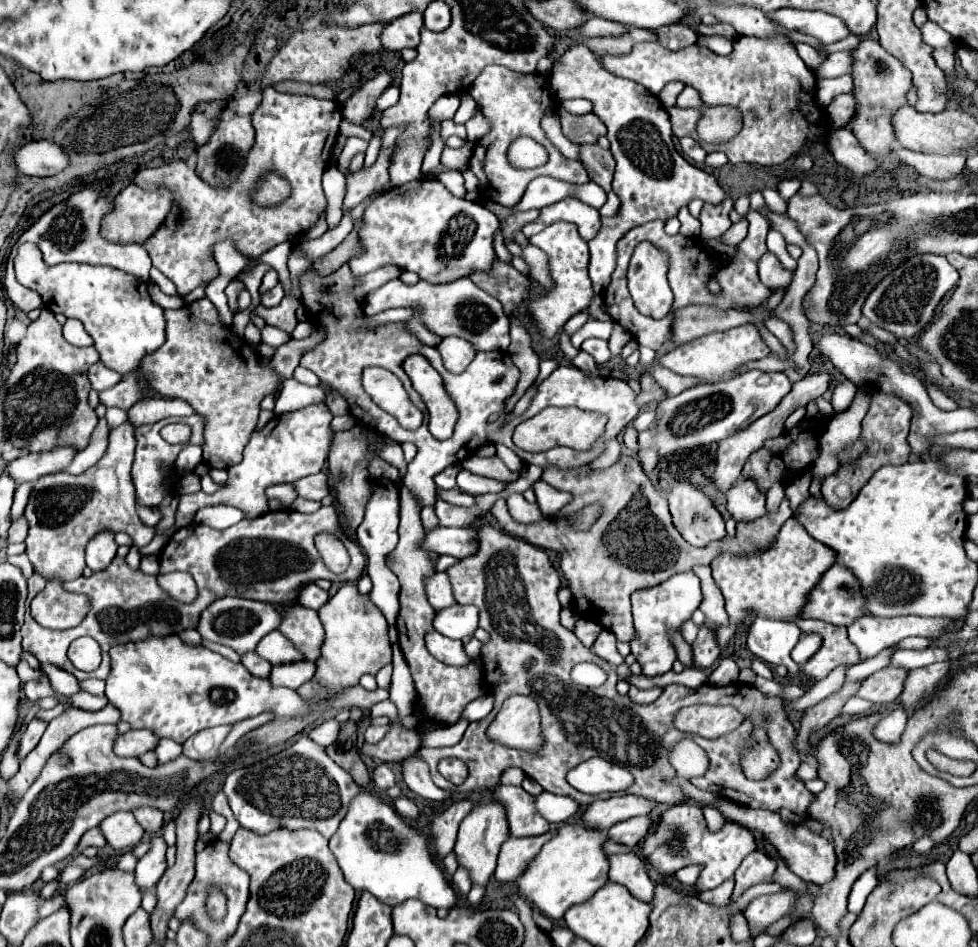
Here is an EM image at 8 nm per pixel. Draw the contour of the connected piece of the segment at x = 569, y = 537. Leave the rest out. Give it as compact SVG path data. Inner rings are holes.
M620 456L616 464L602 470L592 470L590 466L582 466L576 470L556 470L556 466L546 466L542 478L556 490L566 490L572 494L572 502L556 516L546 518L538 524L520 524L508 514L508 506L504 500L496 500L492 514L498 520L500 528L510 536L522 538L538 548L556 550L562 556L560 566L576 600L578 612L600 622L604 628L614 632L620 642L630 642L634 638L630 614L632 592L656 586L672 574L686 572L694 566L710 566L712 558L722 552L756 554L760 550L768 550L776 540L782 524L792 516L788 500L784 500L778 512L768 512L754 522L742 522L742 528L734 540L722 540L706 548L696 548L684 542L682 534L674 528L666 496L662 496L652 486L634 456ZM594 502L600 502L604 506L602 516L590 530L576 532L566 520L568 514Z

